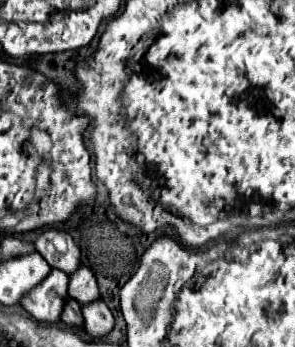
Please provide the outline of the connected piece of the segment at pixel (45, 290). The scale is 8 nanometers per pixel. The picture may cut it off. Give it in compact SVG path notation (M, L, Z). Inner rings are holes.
M51 269L49 275L39 285L35 285L33 291L25 295L25 299L21 299L21 305L37 321L59 321L63 303L67 299L67 281L69 277L61 273L61 269Z

